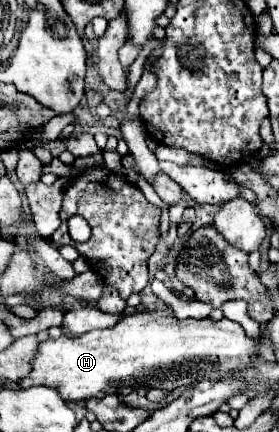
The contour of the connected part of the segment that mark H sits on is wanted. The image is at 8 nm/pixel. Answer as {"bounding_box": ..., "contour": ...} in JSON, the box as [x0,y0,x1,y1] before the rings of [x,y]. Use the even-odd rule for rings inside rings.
{"bounding_box":[19,312,261,402],"contour":[[[135,312],[123,316],[111,328],[41,342],[31,360],[31,372],[19,380],[19,386],[51,386],[65,402],[85,402],[107,394],[123,396],[141,386],[175,390],[201,378],[217,380],[227,376],[233,372],[233,366],[249,362],[249,350],[255,348],[261,346],[253,344],[243,328],[227,318],[219,322],[209,318],[177,320],[167,312]]]}

